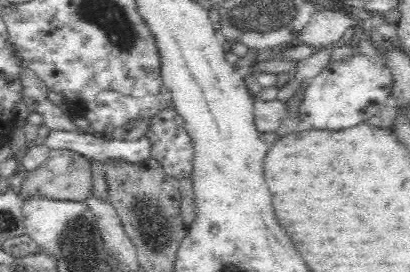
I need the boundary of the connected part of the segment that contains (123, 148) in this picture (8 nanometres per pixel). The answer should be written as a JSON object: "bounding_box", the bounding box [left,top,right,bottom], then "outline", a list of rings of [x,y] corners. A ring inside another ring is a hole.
{"bounding_box":[44,130,151,166],"outline":[[[51,130],[44,144],[52,150],[73,150],[103,166],[115,161],[142,163],[151,158],[151,140],[146,135],[139,139],[125,140],[98,135],[93,131]]]}

